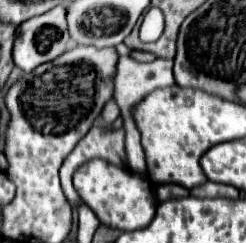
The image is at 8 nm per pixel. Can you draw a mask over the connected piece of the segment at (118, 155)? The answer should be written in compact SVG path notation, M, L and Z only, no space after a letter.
M94 125L64 159L60 167L60 181L72 209L78 209L84 203L72 187L72 175L80 167L80 163L88 163L90 159L104 159L116 167L128 169L124 151L124 127L112 129L112 125Z

